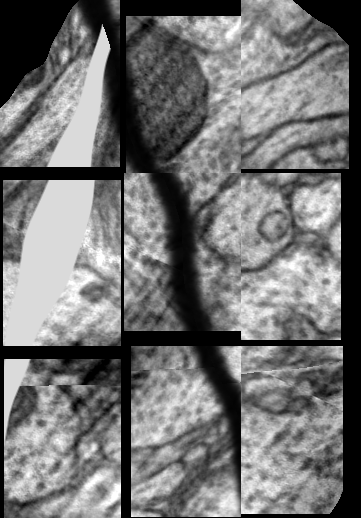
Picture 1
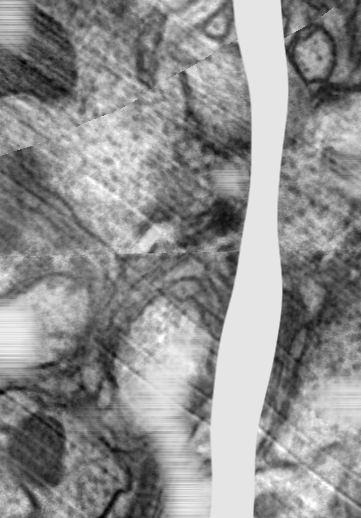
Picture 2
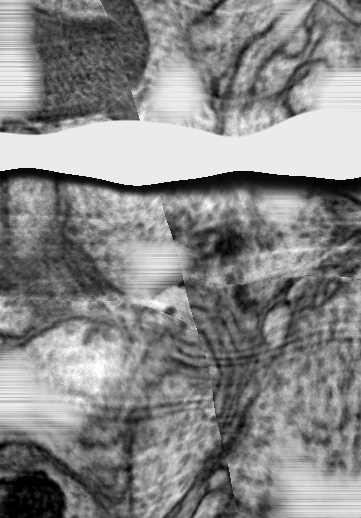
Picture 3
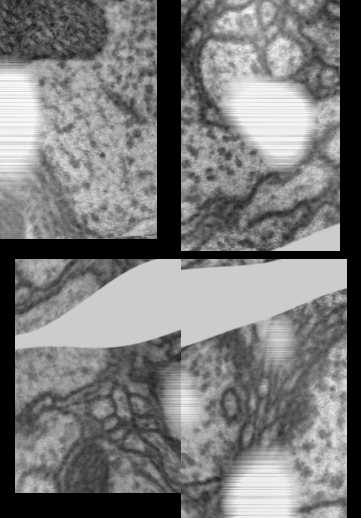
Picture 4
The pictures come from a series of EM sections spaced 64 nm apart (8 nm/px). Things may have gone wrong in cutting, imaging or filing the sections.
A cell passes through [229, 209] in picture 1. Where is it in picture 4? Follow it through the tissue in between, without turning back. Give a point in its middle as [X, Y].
[231, 70]

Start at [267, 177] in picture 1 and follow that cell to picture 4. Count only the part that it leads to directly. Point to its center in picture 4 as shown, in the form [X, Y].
[235, 22]

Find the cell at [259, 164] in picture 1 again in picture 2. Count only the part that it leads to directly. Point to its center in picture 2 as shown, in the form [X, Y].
[198, 12]

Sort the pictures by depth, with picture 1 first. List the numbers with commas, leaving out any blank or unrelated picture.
1, 3, 2, 4

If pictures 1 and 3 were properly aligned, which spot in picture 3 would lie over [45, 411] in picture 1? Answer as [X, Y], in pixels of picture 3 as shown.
[73, 506]

